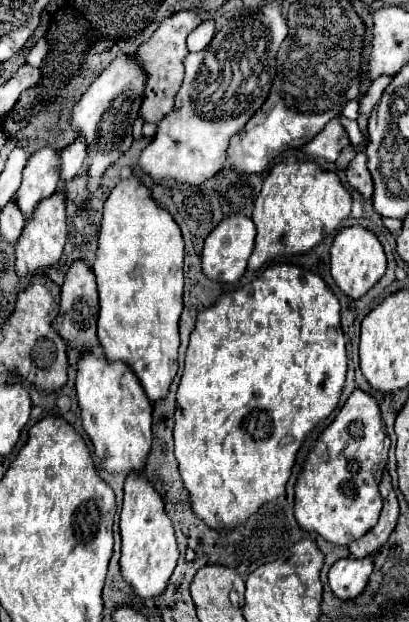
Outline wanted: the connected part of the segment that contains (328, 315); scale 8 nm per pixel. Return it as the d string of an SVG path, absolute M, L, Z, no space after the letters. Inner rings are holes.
M279 264L267 268L259 278L255 278L249 286L243 286L241 290L223 294L211 308L203 310L197 316L195 330L191 332L191 342L185 356L185 370L181 384L177 388L177 410L175 410L175 458L179 462L179 474L183 478L185 490L191 498L191 510L193 514L203 520L209 528L225 534L241 524L245 524L253 514L257 514L267 502L277 500L281 494L285 494L285 484L291 478L291 468L297 460L297 452L305 440L305 436L319 424L323 424L329 414L337 408L341 388L345 382L347 372L347 350L345 350L345 336L341 332L339 324L339 302L333 296L333 292L327 288L323 278L317 274L305 272L297 266ZM329 330L335 330L335 336L329 338Z

